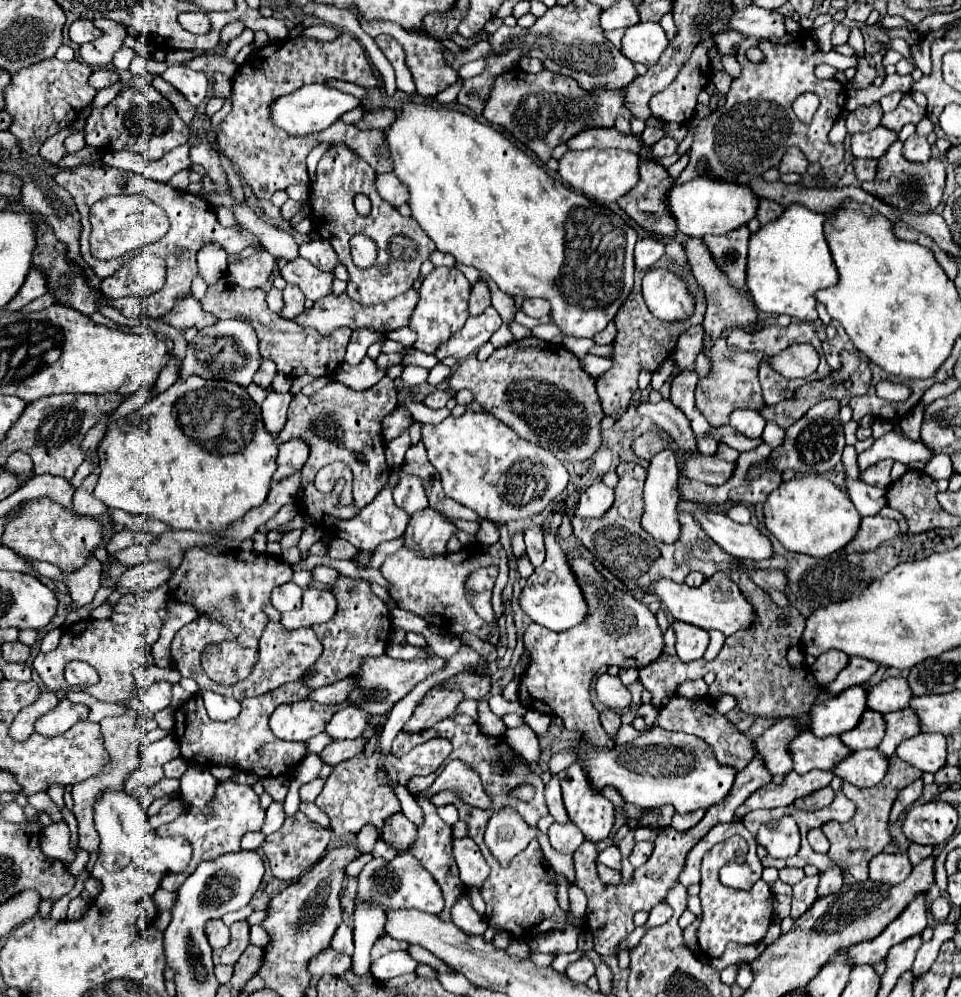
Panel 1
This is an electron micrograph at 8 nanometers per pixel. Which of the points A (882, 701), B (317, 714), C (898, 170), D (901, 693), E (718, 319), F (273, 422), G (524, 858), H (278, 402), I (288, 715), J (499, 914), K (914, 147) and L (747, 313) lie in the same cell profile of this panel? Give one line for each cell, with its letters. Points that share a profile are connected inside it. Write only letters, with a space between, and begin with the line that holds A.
A D
B I
C
E L
F H
G J
K

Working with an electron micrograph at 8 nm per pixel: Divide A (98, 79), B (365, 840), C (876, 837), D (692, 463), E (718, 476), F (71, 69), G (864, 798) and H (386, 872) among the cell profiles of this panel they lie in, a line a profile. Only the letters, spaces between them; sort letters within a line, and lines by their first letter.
A
B
C G
D E
F
H

